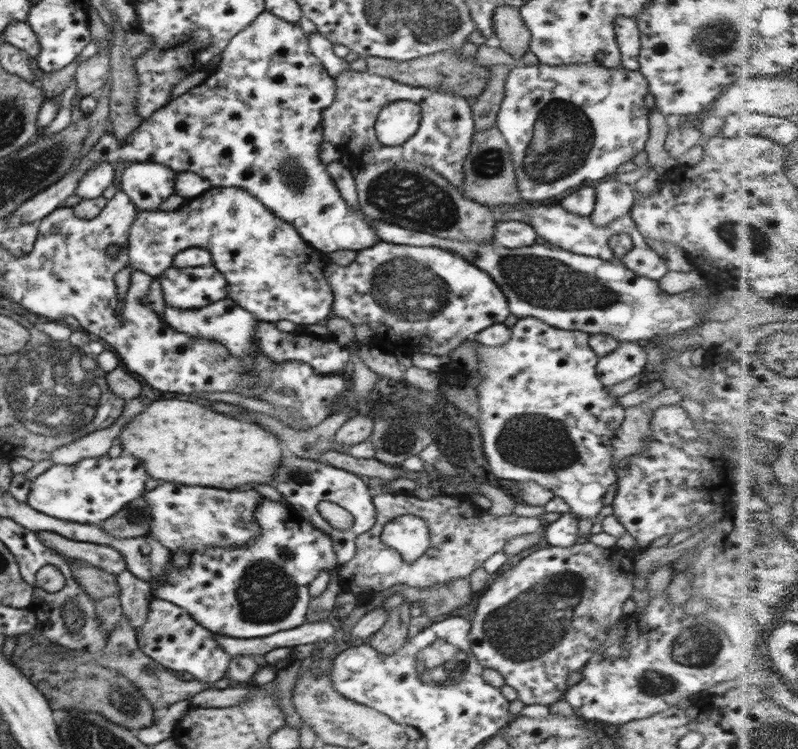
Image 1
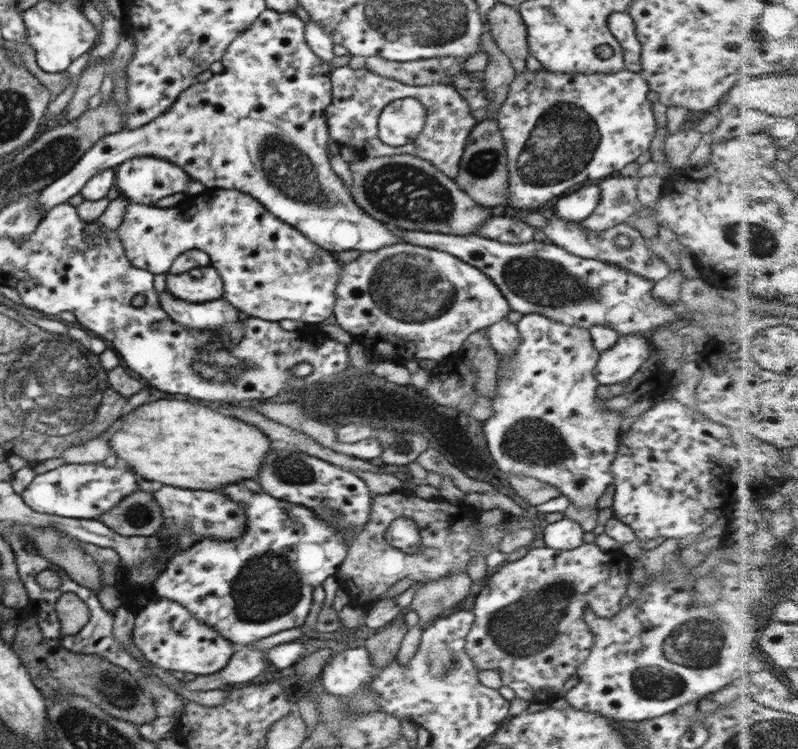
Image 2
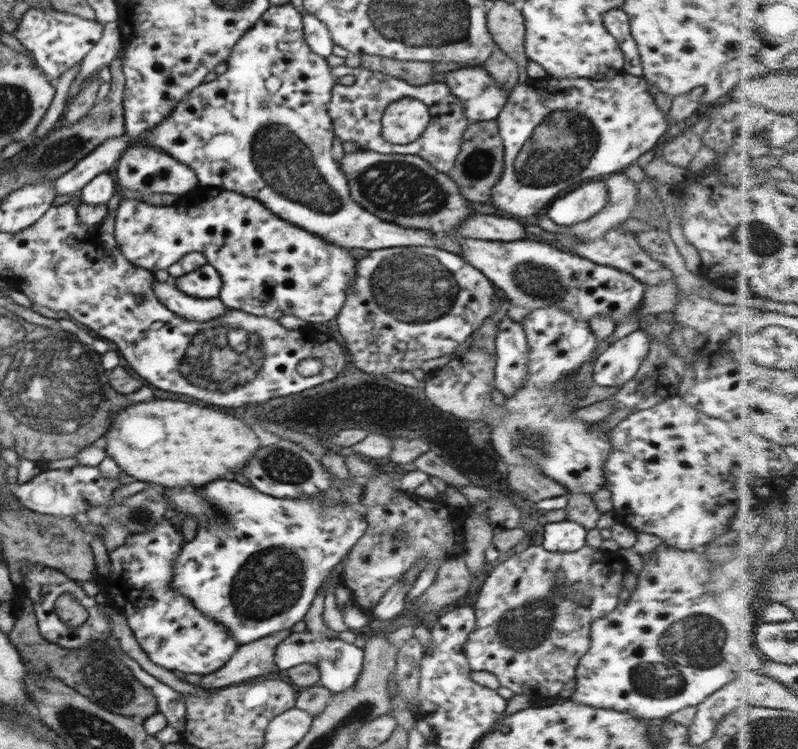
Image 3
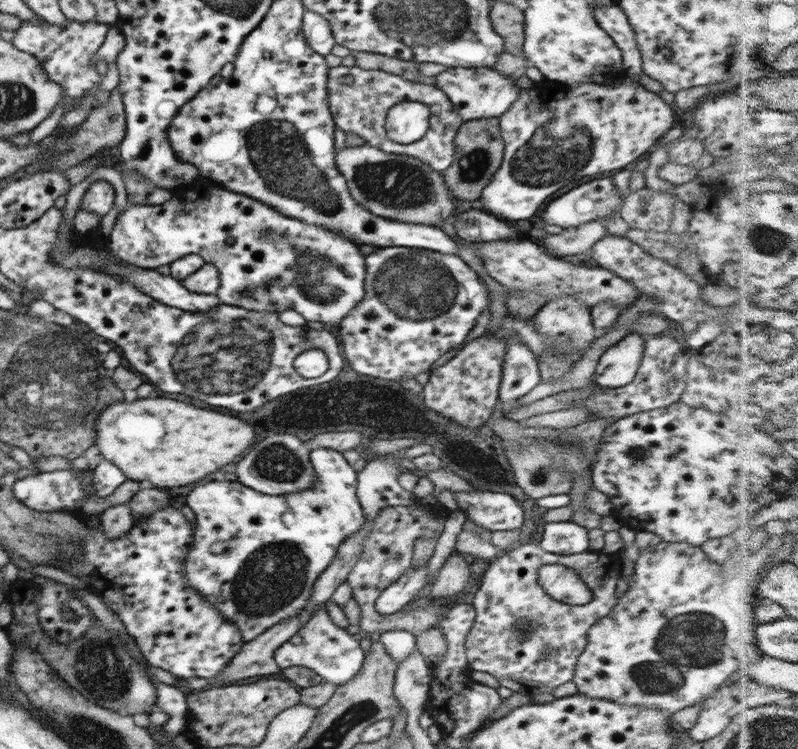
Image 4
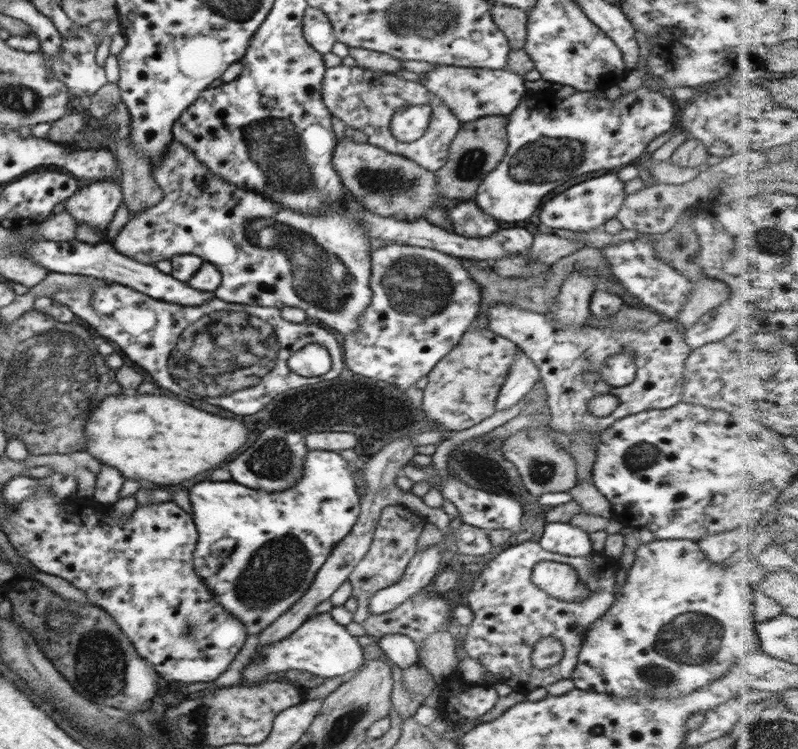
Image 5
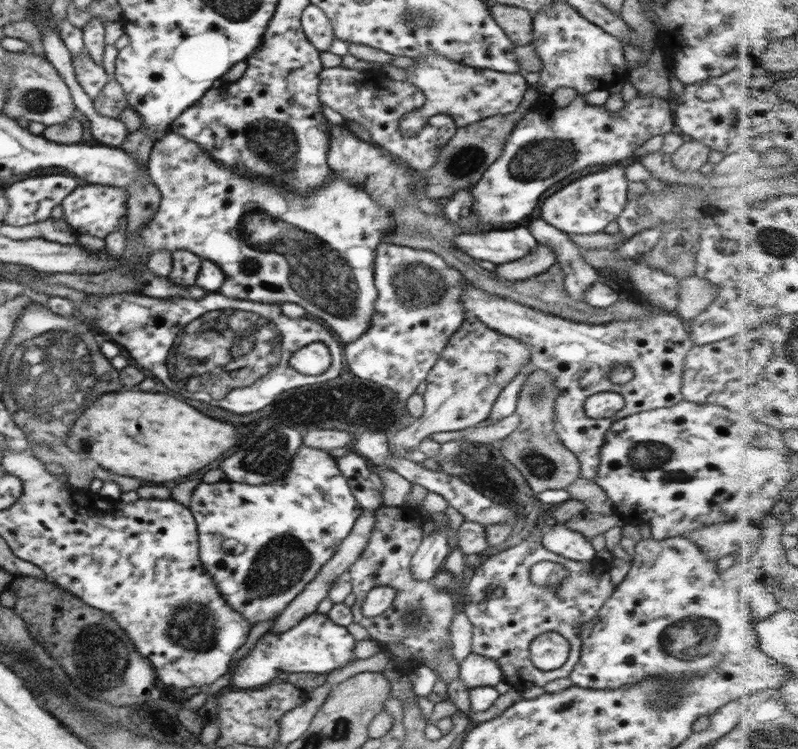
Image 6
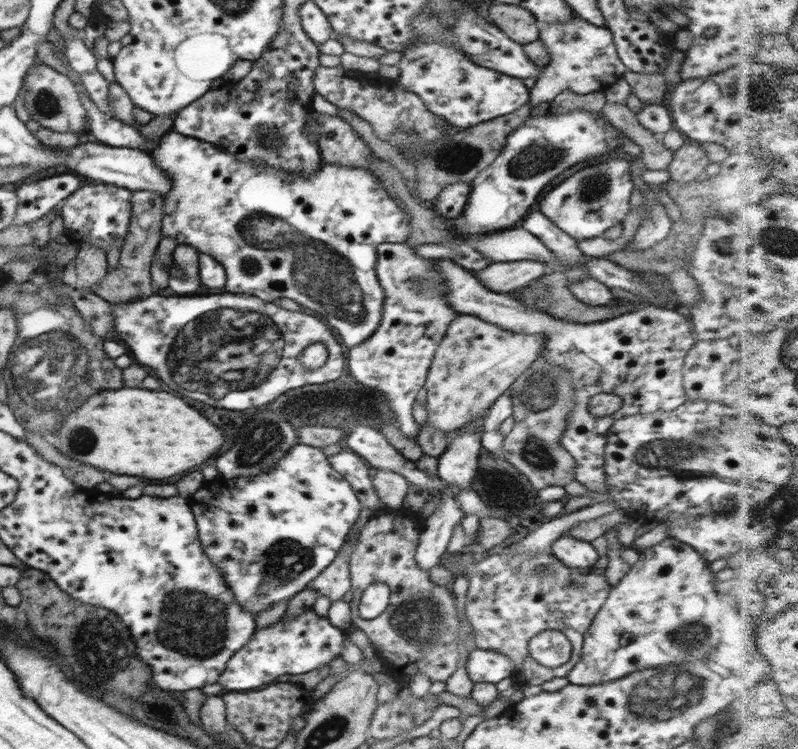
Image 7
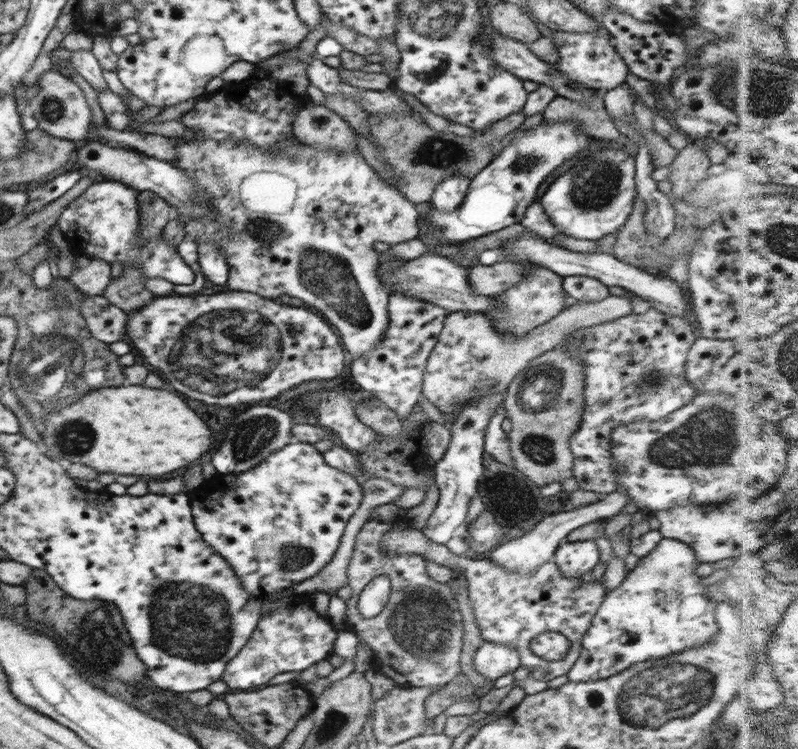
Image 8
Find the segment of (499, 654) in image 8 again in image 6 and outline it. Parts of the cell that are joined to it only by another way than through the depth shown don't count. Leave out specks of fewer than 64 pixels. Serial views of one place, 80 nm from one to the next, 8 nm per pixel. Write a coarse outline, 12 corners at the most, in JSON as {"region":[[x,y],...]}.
{"region":[[471,653],[459,668],[468,689],[503,681],[498,662]]}

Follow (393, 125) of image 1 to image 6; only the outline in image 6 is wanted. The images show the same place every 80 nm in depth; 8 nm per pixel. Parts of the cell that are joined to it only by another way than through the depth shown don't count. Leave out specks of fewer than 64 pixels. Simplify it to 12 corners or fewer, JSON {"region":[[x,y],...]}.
{"region":[[439,54],[404,81],[425,94],[401,116],[403,136],[436,113],[458,127],[510,114],[529,87],[520,73],[474,68]]}

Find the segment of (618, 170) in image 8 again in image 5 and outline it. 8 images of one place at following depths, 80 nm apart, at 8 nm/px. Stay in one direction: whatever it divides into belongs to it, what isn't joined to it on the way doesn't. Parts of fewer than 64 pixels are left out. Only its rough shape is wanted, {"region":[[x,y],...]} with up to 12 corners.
{"region":[[618,174],[572,185],[540,210],[542,226],[601,230],[626,196]]}

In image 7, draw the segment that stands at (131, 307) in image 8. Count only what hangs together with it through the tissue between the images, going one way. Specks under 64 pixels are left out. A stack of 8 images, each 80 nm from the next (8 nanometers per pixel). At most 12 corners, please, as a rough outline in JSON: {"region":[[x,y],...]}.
{"region":[[134,191],[130,232],[93,293],[115,305],[154,295],[164,200]]}

